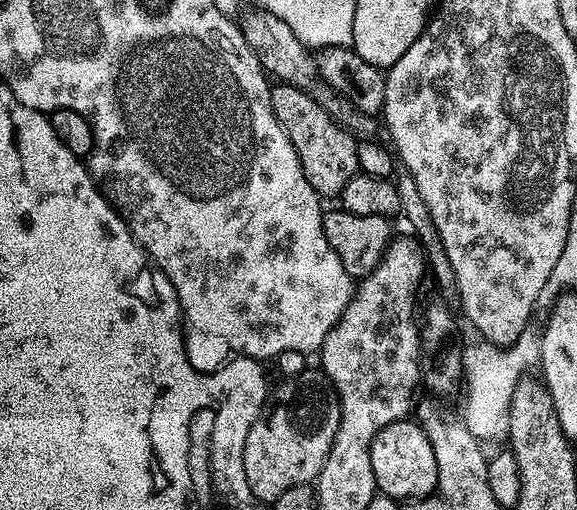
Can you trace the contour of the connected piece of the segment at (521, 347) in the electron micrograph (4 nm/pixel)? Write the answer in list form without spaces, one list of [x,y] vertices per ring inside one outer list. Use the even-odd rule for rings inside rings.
[[[520,340],[514,346],[500,348],[490,344],[479,344],[483,346],[468,345],[463,351],[463,380],[465,383],[465,394],[467,390],[467,403],[463,406],[463,414],[461,413],[461,421],[469,428],[469,432],[473,432],[473,436],[480,440],[486,438],[503,438],[508,437],[507,429],[509,428],[509,412],[511,411],[511,401],[513,400],[513,392],[515,385],[524,375],[527,365],[537,358],[537,346],[533,341]]]

